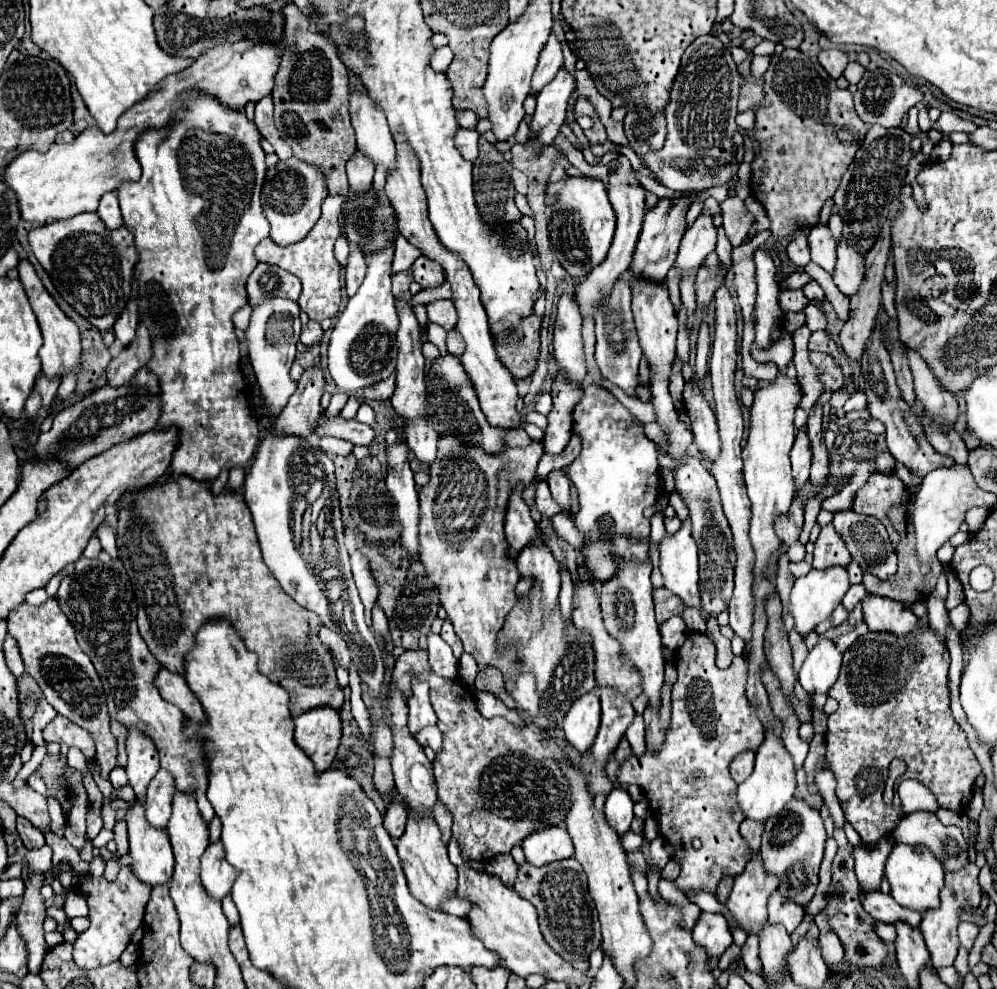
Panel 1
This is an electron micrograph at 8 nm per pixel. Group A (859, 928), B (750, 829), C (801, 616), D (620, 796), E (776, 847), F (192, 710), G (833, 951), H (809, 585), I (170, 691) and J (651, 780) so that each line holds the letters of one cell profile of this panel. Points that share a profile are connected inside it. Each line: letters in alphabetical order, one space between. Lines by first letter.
A
B
C H
D
E
F I
G
J

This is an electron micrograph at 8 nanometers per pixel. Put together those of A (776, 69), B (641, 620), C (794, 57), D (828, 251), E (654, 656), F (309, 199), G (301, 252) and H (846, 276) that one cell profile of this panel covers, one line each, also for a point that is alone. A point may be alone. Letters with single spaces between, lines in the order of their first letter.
A C
B E
D
F
G
H

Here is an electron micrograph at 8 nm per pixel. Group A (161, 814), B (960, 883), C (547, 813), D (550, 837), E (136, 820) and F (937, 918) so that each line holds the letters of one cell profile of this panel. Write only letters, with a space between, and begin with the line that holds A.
A
B F
C
D
E

